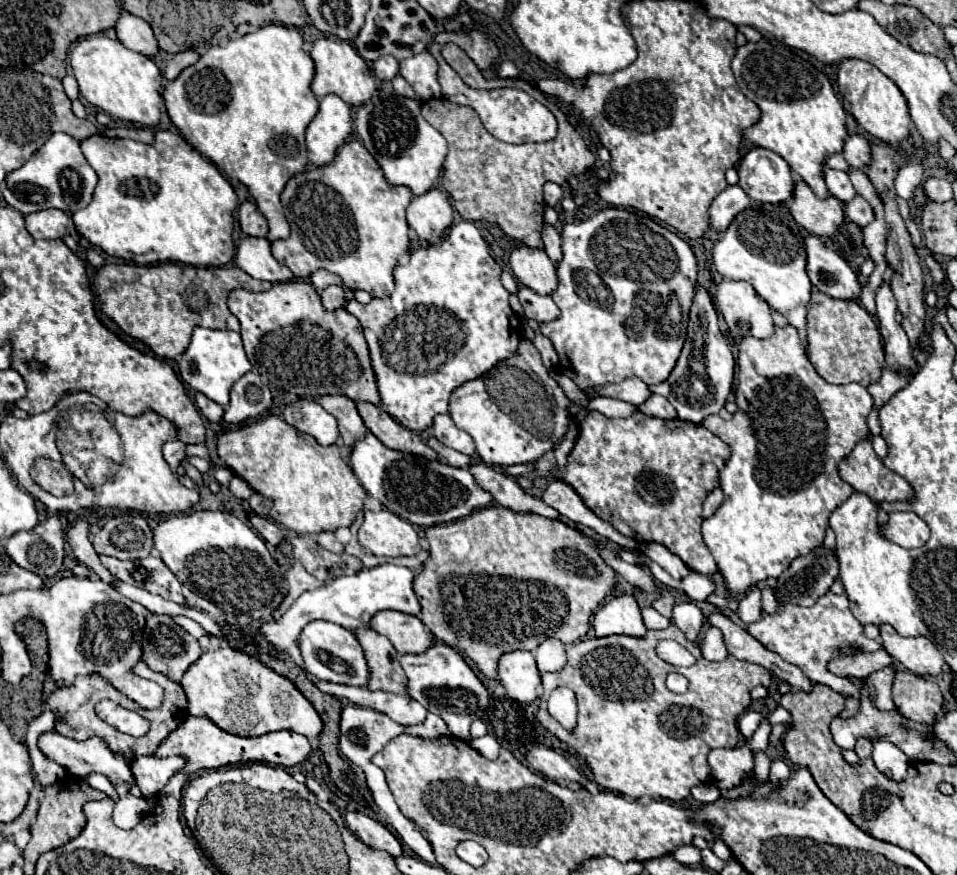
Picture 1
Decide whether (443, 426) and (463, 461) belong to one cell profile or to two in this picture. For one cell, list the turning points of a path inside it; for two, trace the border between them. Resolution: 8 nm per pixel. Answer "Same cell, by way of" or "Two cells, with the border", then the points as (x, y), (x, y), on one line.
Two cells, with the border (431, 434), (440, 443), (443, 443), (443, 446), (451, 447), (464, 455), (474, 458)

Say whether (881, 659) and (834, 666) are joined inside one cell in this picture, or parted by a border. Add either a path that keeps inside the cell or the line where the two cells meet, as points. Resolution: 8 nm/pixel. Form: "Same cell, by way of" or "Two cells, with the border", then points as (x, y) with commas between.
Same cell, by way of (857, 664)

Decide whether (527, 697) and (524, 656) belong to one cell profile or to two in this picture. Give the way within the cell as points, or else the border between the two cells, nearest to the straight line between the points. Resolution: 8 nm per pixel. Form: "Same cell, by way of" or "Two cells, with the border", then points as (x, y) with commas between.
Same cell, by way of (519, 672)

